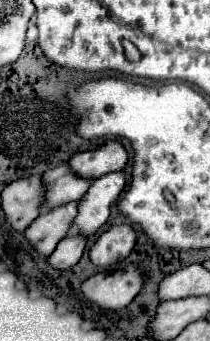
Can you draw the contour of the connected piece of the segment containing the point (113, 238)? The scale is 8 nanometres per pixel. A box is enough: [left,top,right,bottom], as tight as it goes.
[90,224,136,268]

